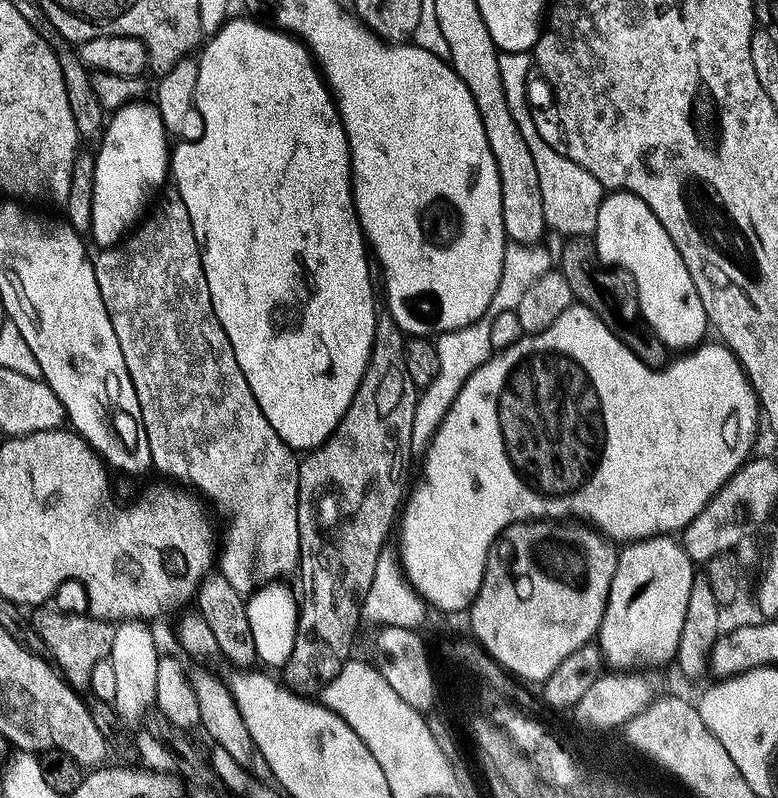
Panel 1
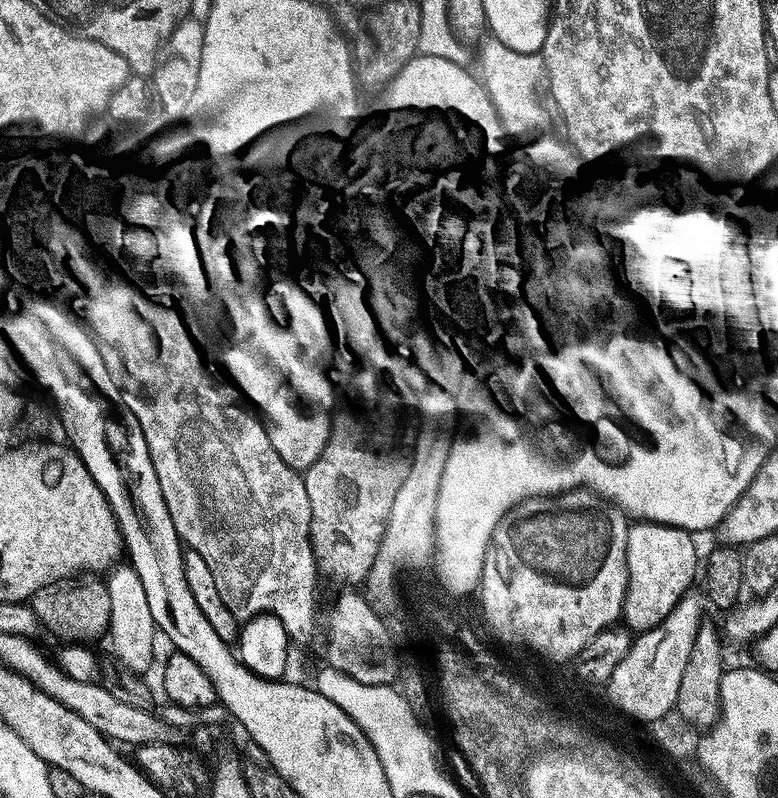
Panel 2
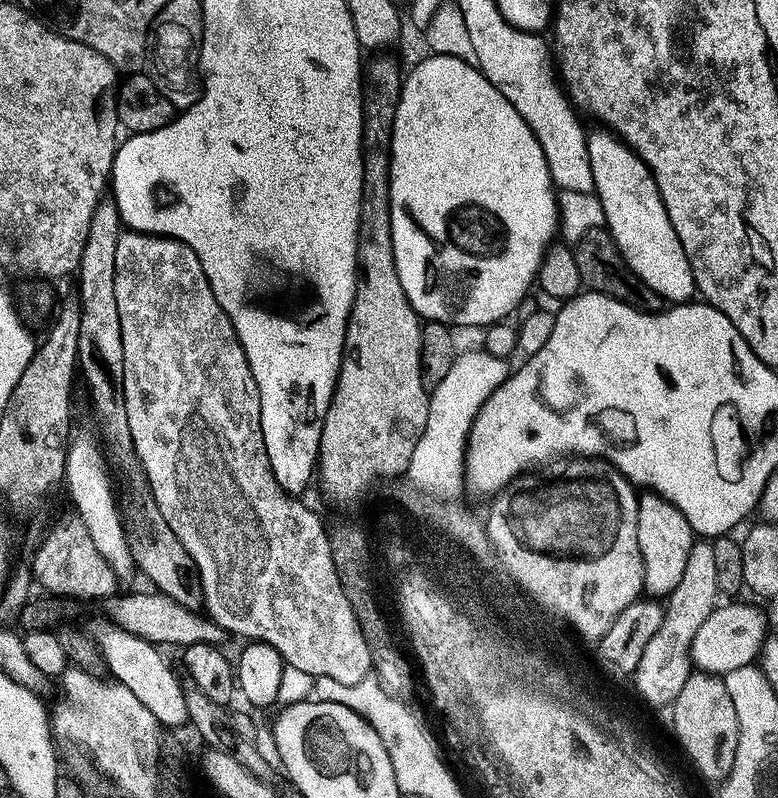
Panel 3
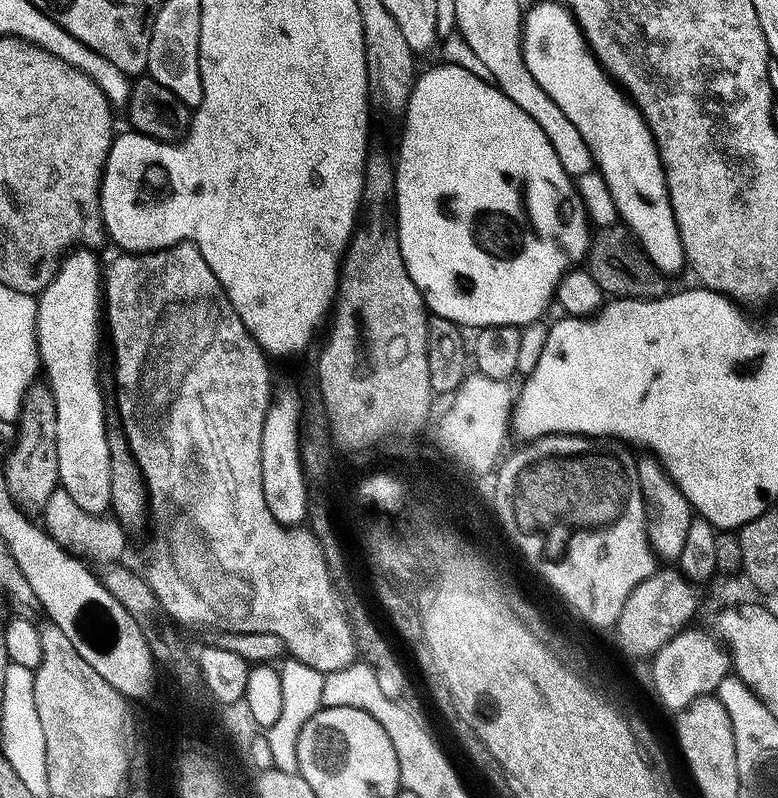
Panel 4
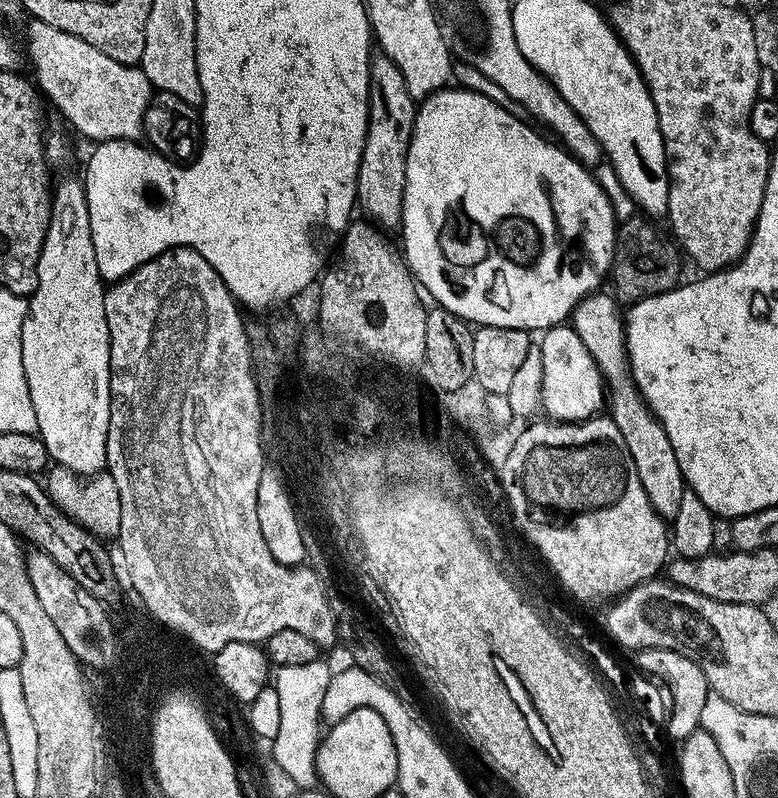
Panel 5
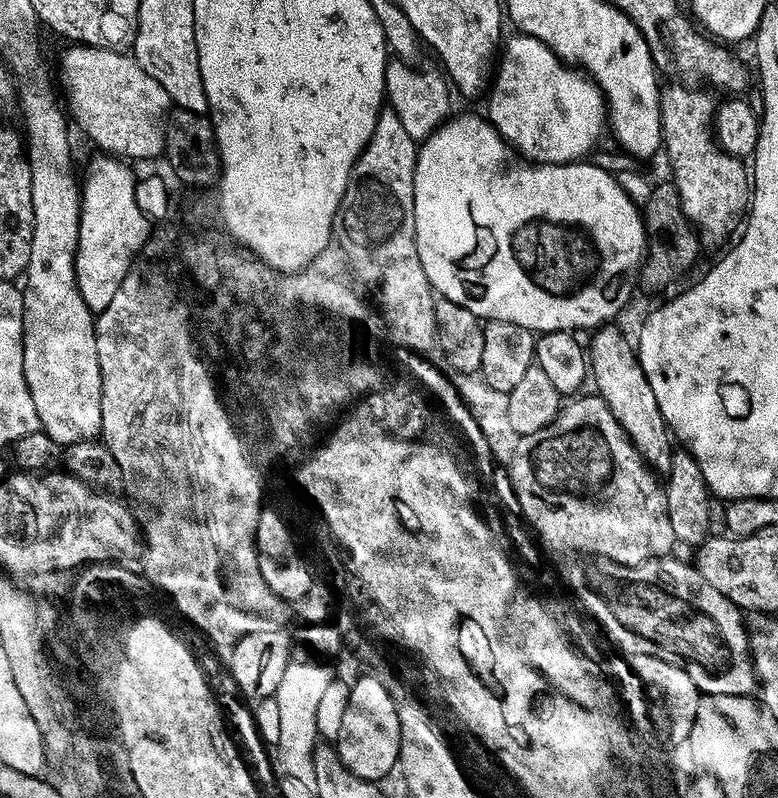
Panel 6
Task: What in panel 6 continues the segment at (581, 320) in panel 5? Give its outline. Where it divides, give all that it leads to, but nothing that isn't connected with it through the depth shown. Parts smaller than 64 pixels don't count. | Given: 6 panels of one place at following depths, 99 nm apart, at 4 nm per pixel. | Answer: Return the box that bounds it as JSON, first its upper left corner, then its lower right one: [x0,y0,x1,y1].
[586,326,674,474]

